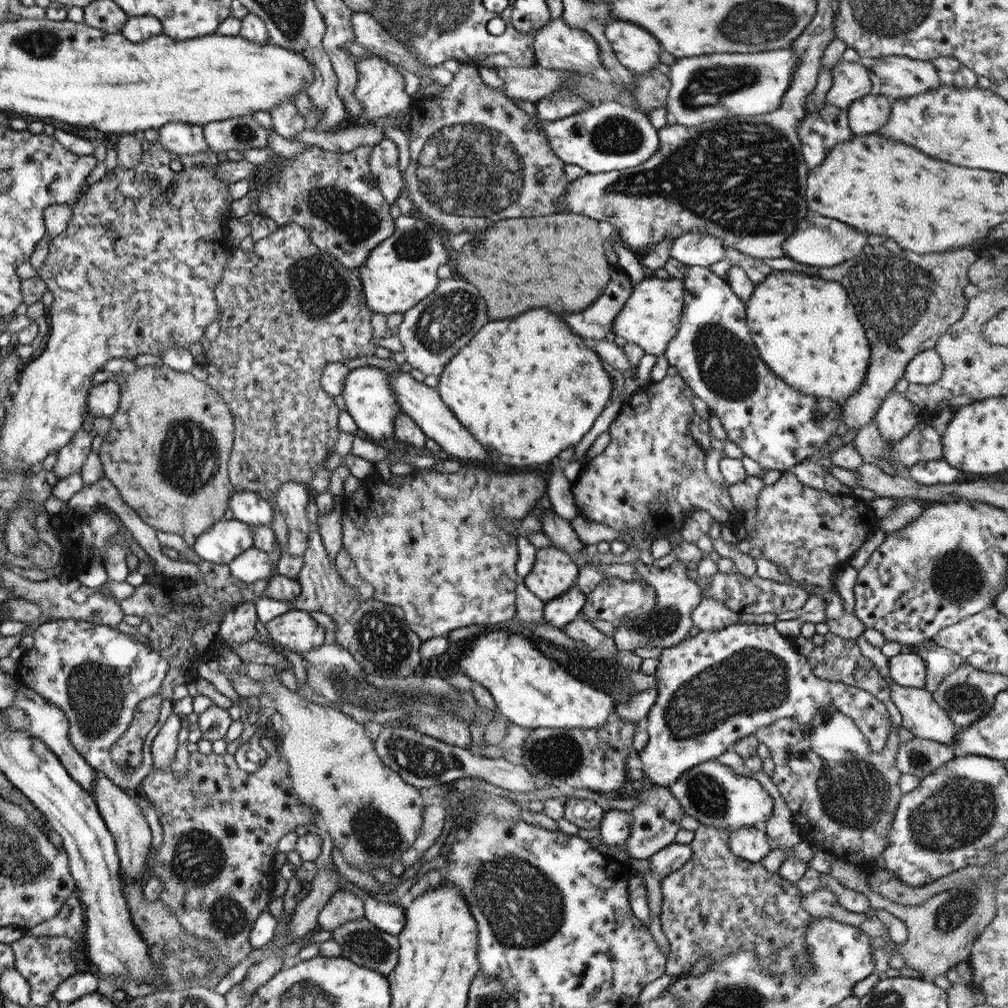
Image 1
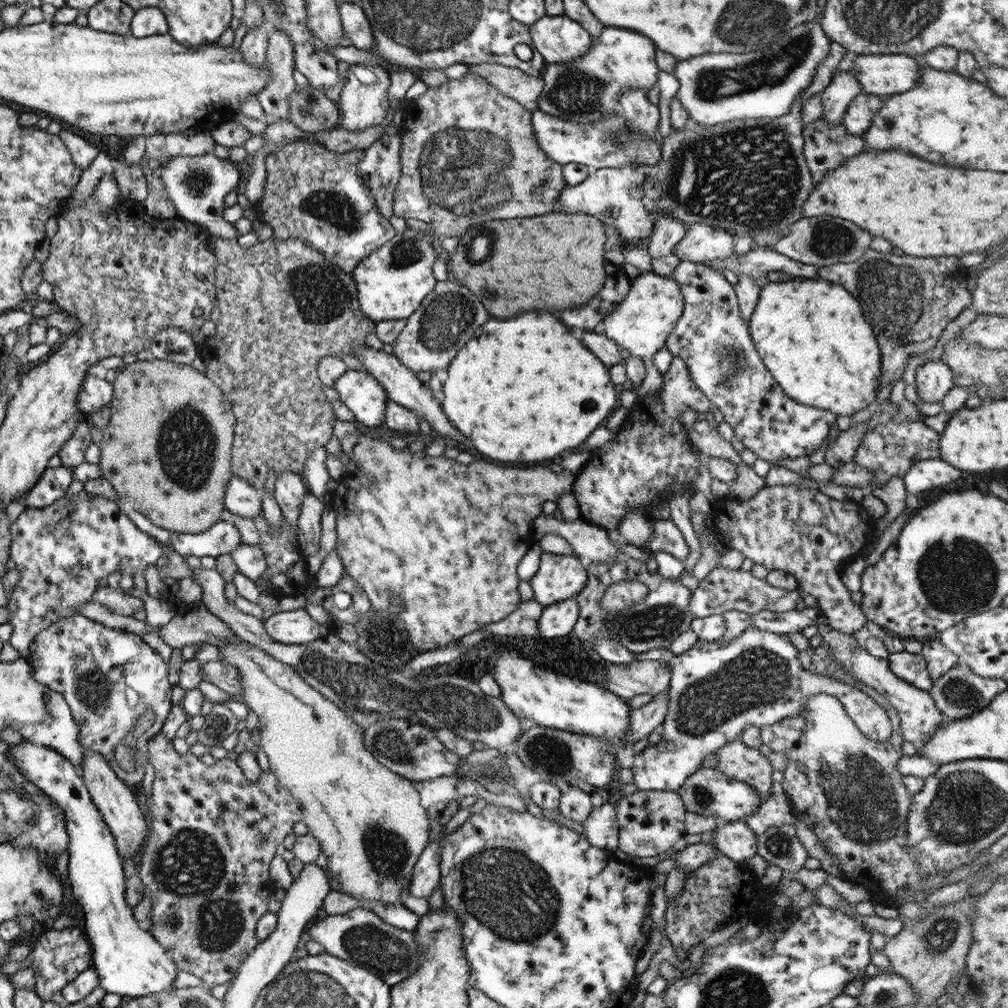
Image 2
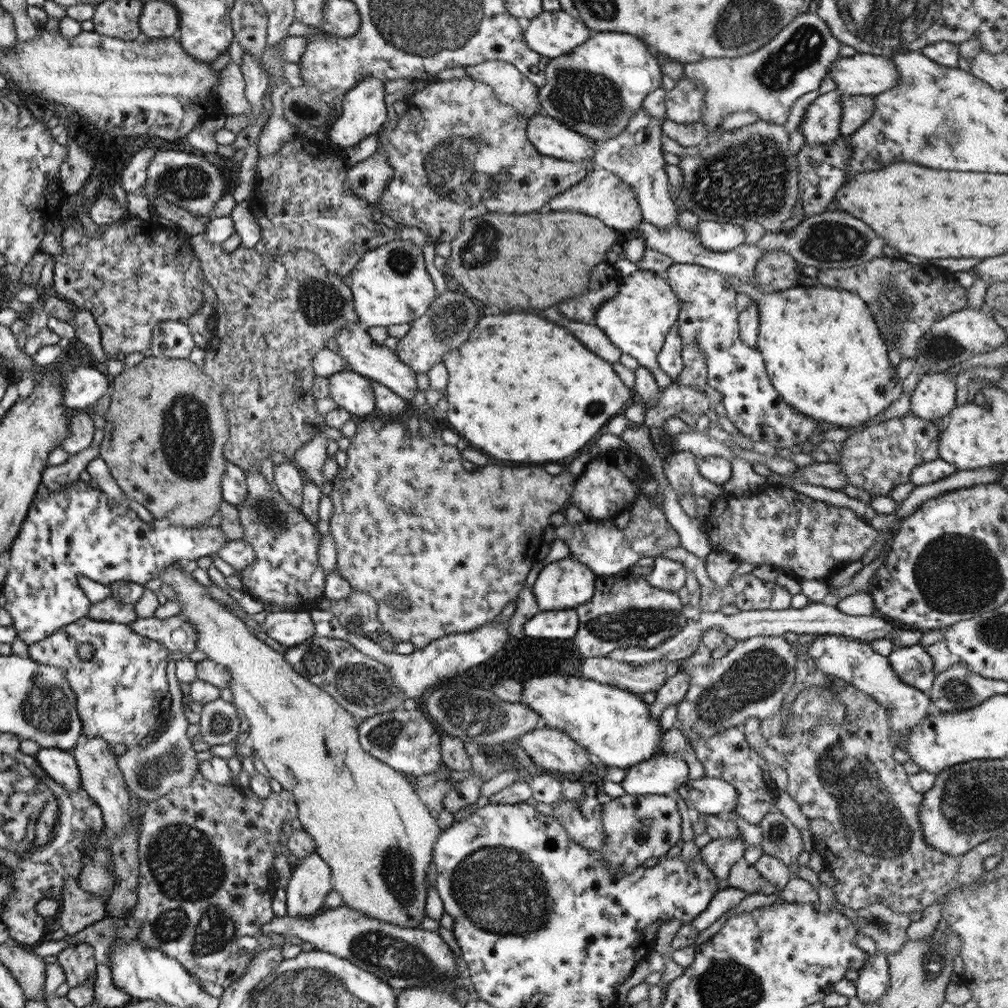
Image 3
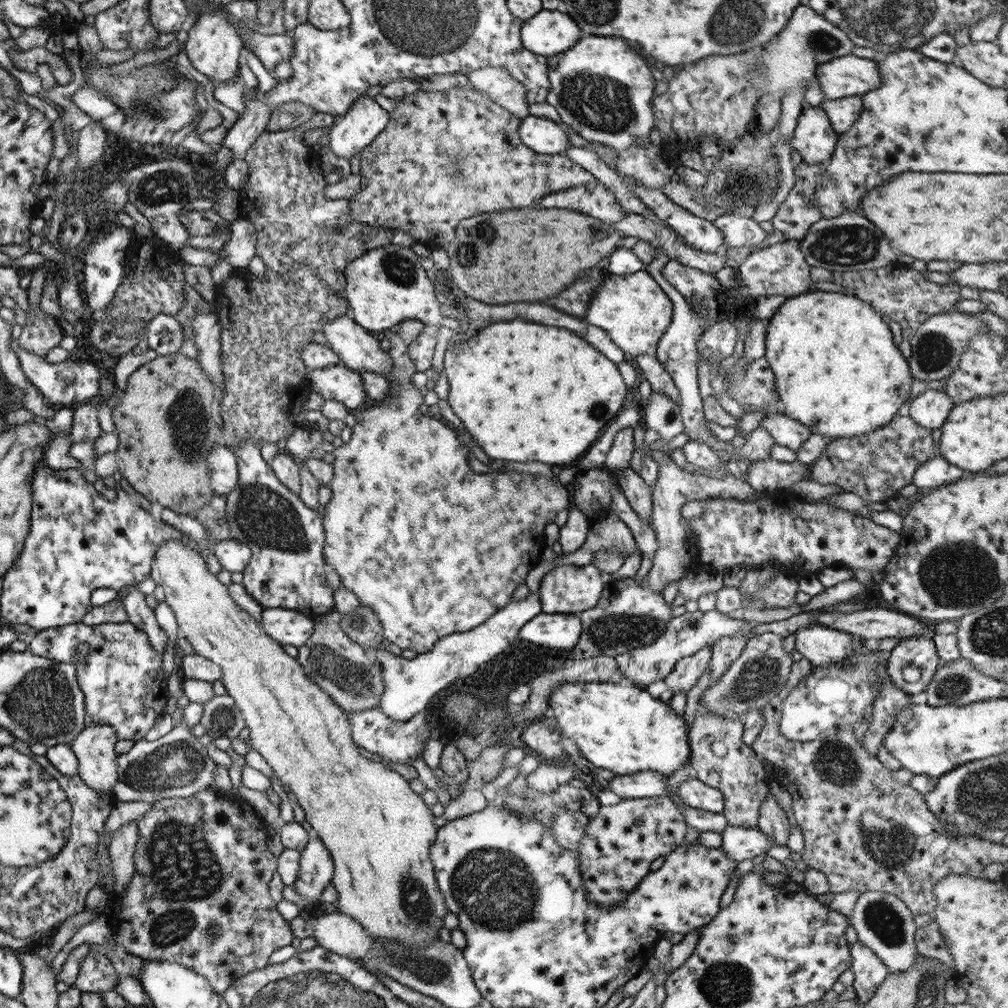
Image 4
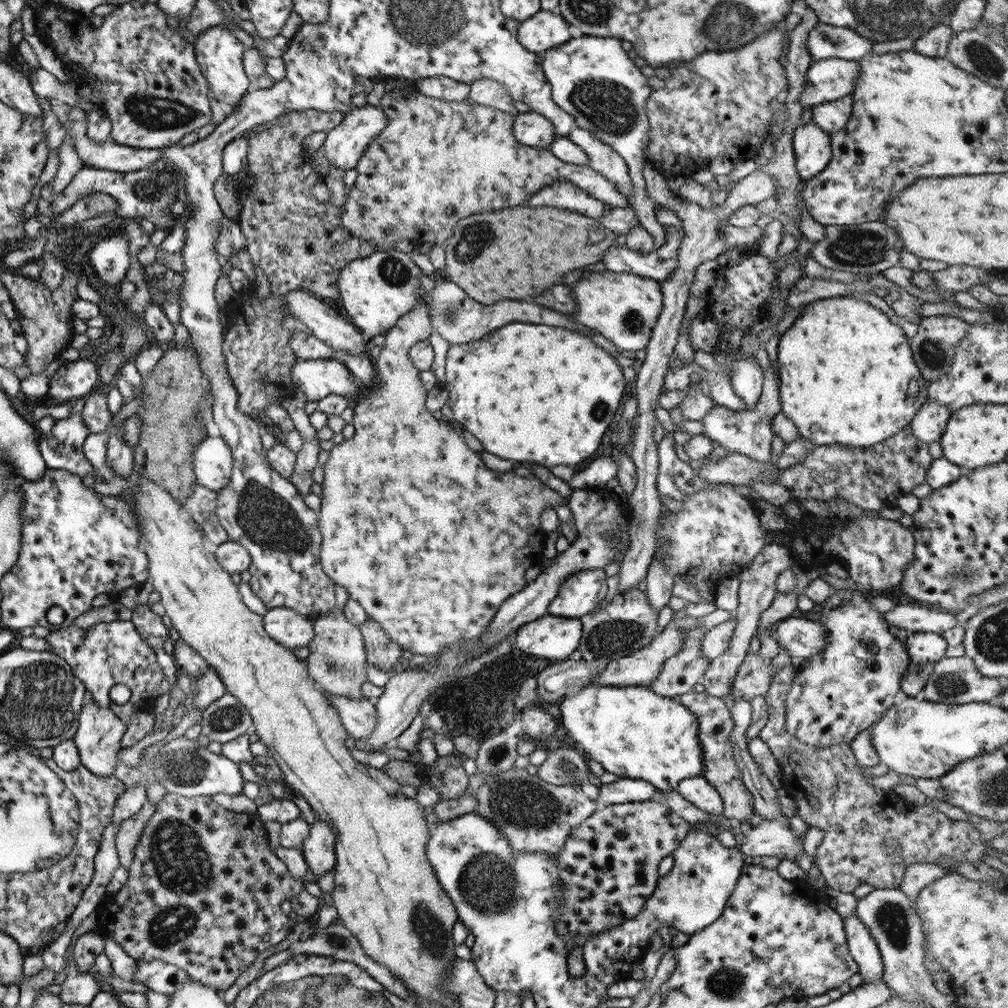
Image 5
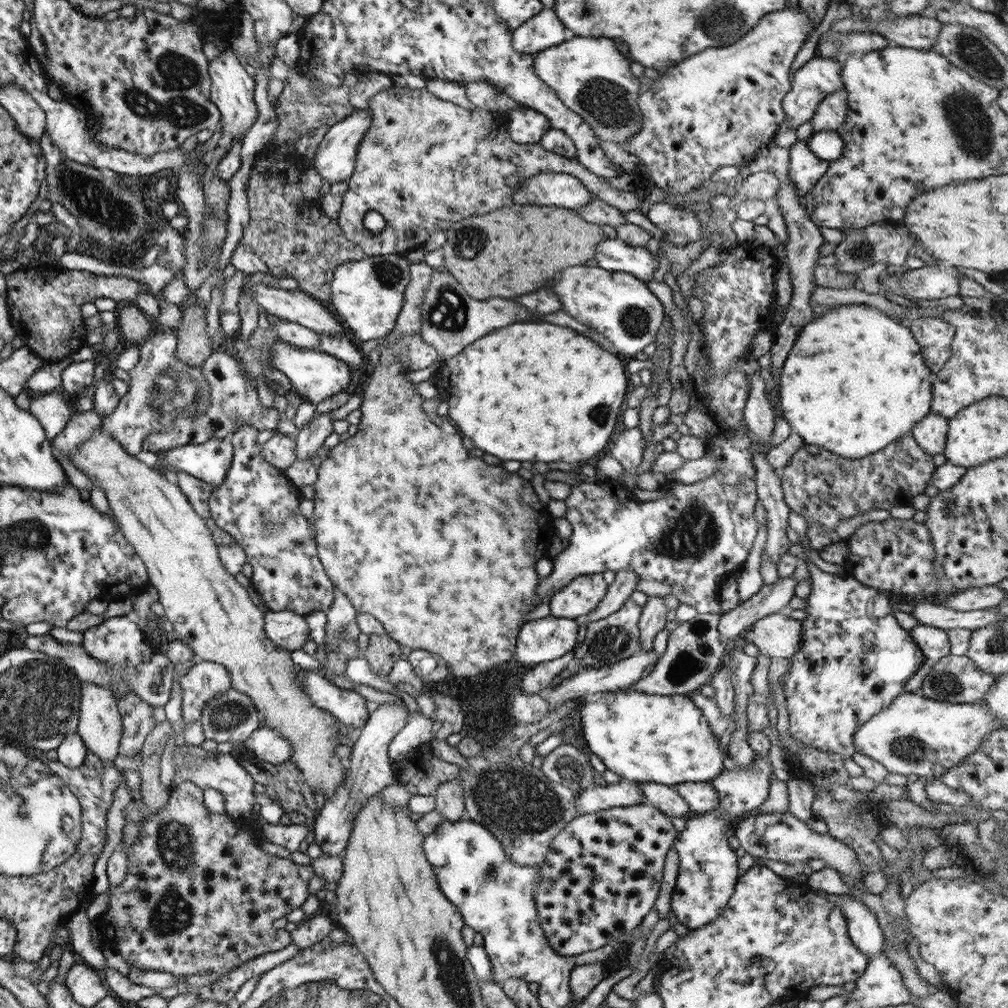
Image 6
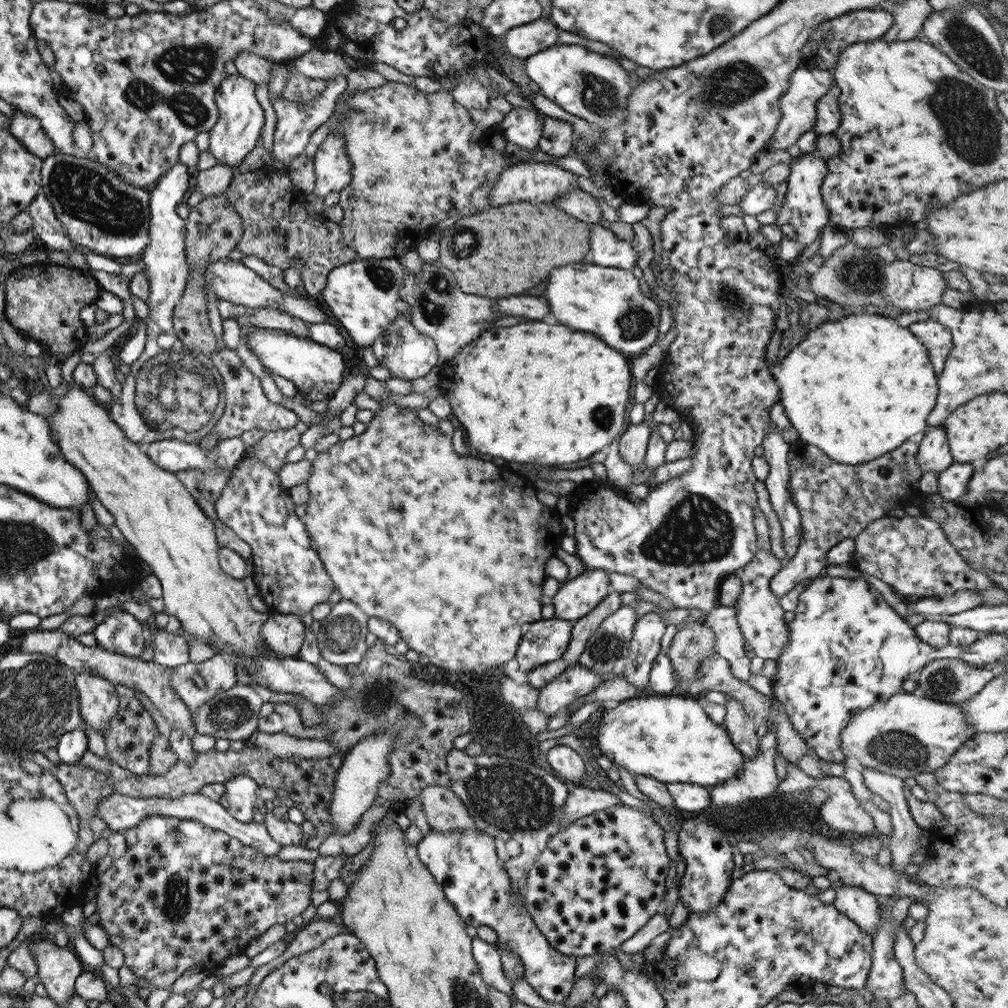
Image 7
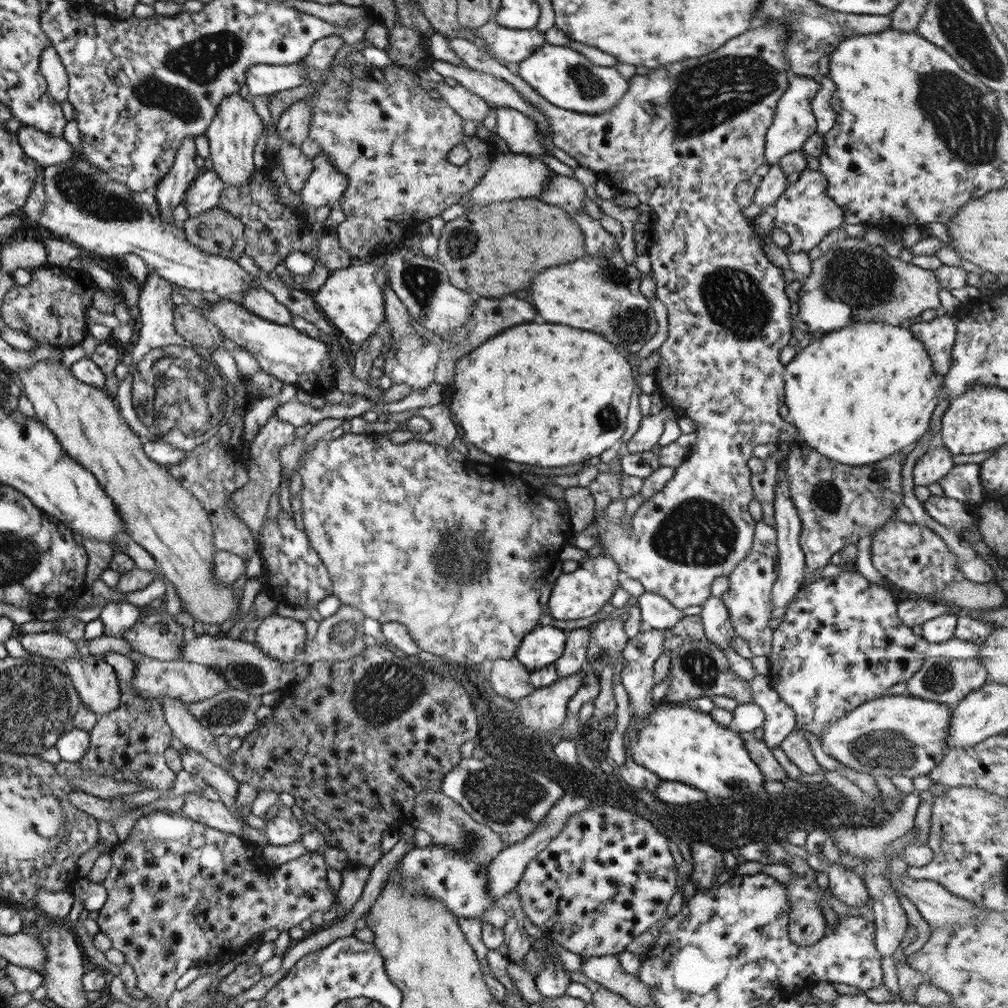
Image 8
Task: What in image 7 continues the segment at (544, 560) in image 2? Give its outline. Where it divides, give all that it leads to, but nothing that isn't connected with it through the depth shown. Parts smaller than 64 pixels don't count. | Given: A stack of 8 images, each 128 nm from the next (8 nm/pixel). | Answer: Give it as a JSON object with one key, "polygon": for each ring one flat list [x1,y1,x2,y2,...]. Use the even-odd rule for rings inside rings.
{"polygon":[[584,569,580,574,561,583,552,597,553,618,565,621,579,620,588,614,610,591,608,572,601,569]]}

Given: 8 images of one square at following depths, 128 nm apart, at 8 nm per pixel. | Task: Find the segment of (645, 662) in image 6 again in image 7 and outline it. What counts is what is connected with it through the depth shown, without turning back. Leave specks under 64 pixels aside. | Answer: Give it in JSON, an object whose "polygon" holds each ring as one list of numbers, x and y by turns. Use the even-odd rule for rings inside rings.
{"polygon":[[579,664,569,666,564,673,538,689,537,710,547,718,559,713,577,698,593,691,611,674,595,674]]}

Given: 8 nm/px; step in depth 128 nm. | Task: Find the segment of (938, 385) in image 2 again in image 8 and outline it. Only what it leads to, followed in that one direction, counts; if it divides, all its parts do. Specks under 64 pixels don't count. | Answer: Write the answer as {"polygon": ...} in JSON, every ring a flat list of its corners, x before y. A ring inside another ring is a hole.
{"polygon":[[942,444,941,446,923,454,913,466,912,481,917,486,927,486,938,482,954,466,951,454]]}

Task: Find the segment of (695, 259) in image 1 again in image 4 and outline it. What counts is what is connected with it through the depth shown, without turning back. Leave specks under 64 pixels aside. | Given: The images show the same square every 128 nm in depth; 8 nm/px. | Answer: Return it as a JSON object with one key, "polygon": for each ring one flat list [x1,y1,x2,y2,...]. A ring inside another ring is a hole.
{"polygon":[[736,210,733,213,716,214,711,223,719,229,723,237,723,250,726,248,739,248,739,246,754,246,761,242,768,234,751,219,747,211],[843,212,837,218,820,218,809,225,799,240,799,250,810,267,825,268,830,272,871,270,895,263,897,253,881,229,868,221,863,214]]}

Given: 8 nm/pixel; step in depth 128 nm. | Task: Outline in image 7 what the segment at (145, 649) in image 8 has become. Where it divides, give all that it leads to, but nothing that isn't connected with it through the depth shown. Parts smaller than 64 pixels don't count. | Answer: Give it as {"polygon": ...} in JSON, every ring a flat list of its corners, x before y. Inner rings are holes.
{"polygon":[[151,622,145,624,150,634,149,646,153,650,152,661,165,667,185,664,187,659,187,642,177,634,167,632,165,627,154,627]]}

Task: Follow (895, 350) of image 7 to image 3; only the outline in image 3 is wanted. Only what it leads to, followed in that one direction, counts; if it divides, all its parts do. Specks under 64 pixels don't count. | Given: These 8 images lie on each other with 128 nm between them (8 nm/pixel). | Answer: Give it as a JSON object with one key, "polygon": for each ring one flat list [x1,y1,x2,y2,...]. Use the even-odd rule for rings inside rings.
{"polygon":[[821,284,798,285,761,294,756,306,759,315,756,351,762,357,773,389,795,412,834,428,849,429,875,418,900,398,903,380,896,376,897,369,889,362,879,328,859,296]]}

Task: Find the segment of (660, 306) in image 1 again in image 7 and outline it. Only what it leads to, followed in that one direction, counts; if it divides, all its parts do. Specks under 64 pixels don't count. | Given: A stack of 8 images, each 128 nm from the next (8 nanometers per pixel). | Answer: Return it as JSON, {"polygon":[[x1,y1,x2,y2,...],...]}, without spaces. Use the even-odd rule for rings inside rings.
{"polygon":[[588,260,575,268,579,268,581,274,573,274,573,264,567,264,553,268,547,276,543,298,547,300,549,314,559,324,573,330,593,332,623,356,643,352,654,344,658,336,659,308,640,292,631,270,597,266]]}

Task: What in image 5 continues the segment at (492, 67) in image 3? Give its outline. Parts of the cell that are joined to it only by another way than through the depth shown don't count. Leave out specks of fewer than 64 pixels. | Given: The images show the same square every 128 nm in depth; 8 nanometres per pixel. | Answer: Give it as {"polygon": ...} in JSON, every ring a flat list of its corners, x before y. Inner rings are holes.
{"polygon":[[481,78,473,80,469,84,468,99,471,103,481,104,481,106,491,106,497,110,516,115,518,112,512,104,507,90,503,84,491,80,491,78]]}

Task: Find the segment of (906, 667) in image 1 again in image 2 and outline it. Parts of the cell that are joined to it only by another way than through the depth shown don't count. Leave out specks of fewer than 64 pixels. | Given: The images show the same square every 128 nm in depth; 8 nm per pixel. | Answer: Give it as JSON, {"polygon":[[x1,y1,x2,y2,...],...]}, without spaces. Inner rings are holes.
{"polygon":[[900,651,886,656,889,671,895,677,921,690,928,691,932,680,927,674,924,658,920,654]]}

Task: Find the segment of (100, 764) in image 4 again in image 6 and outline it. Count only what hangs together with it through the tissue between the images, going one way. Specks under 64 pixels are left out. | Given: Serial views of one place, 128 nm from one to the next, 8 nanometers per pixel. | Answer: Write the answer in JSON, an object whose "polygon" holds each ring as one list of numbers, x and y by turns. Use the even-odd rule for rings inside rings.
{"polygon":[[95,683,80,687,81,696,78,706,78,722,76,733,81,737,87,753,97,755,99,761,112,764,117,756,117,747,121,738,121,718,119,716,115,695,108,687,102,687]]}

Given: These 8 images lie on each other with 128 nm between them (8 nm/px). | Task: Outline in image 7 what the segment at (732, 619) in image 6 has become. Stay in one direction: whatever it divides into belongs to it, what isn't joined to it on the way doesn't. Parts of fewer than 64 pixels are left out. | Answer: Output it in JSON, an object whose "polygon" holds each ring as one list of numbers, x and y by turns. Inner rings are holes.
{"polygon":[[912,438,905,440,891,452,859,465,832,462,816,446,803,443,799,439,788,443,788,446,789,495,791,495,791,503,799,511,802,534,795,554,769,580,769,591,775,595,777,600,792,588,798,587,805,579,818,576,821,568,826,565,825,554,837,542,844,538,853,539,869,522,883,518,885,513,891,509,909,506,918,497,922,497,919,488,917,488,922,474,914,460,918,444,915,444,915,440]]}

